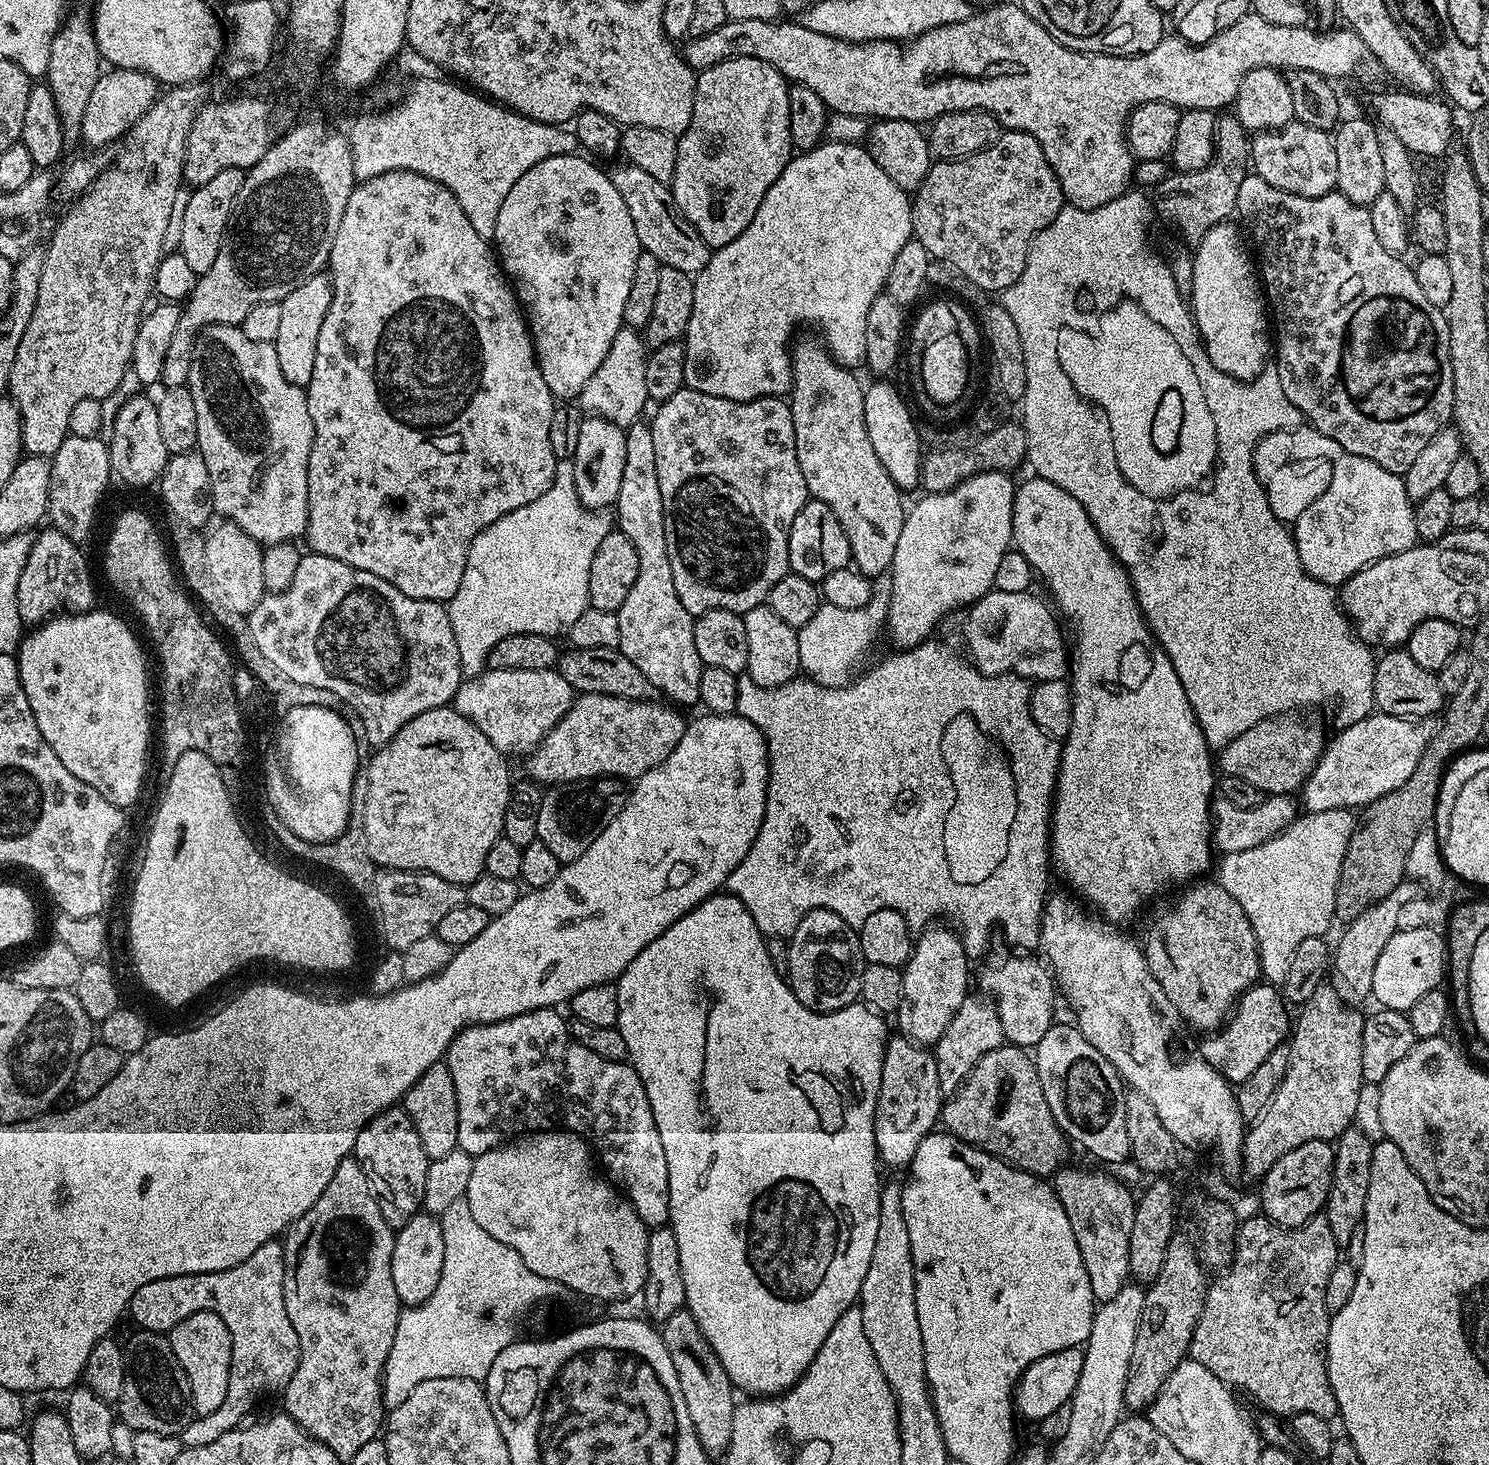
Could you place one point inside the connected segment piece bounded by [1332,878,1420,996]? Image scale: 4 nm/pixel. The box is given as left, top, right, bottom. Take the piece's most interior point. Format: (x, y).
(1355, 958)

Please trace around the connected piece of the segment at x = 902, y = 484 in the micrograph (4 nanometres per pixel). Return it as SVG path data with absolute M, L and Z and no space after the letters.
M880 378L877 384L868 384L864 389L864 413L866 414L866 434L870 434L870 442L874 442L874 454L878 454L878 462L886 466L886 474L896 484L897 488L917 487L920 484L920 462L922 459L922 447L920 448L920 432L916 429L916 420L908 409L906 401L900 397L900 392L892 384L887 384L887 379Z

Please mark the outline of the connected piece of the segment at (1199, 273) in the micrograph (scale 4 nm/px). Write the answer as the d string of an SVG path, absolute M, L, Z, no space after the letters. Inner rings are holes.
M1232 222L1216 224L1195 245L1190 307L1210 362L1230 378L1250 381L1270 360L1270 309L1253 253L1237 228Z

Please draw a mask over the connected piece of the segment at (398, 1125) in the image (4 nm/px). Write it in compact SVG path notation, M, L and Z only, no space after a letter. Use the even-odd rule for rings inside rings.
M393 1106L370 1120L358 1134L354 1156L370 1182L382 1218L394 1230L406 1226L424 1203L429 1159L426 1150L422 1150L422 1138L418 1138L418 1130L414 1130L414 1122L410 1122L403 1107Z

